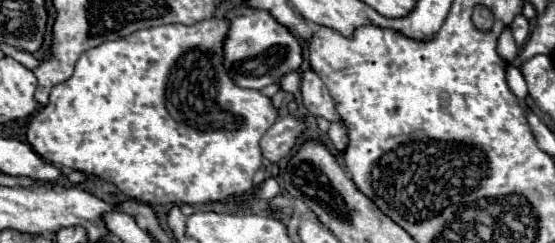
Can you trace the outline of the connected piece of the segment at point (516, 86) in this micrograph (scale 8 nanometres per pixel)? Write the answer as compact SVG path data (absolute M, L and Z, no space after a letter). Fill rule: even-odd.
M508 65L508 69L506 69L506 81L508 81L510 91L512 91L522 103L526 103L526 95L528 95L528 91L526 91L526 81L524 81L522 73L520 73L514 65Z

